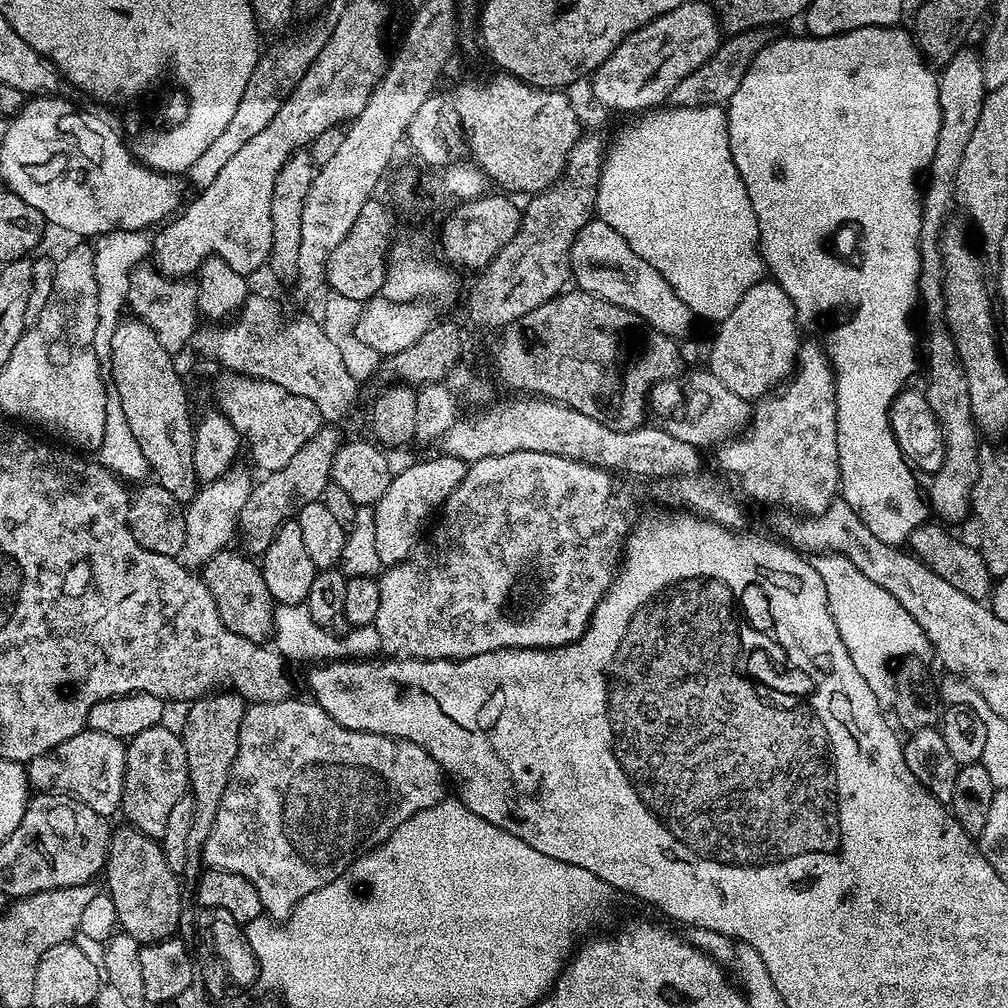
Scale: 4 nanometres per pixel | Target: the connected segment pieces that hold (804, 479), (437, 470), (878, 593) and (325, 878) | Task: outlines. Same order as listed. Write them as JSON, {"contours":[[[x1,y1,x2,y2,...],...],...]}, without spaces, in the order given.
{"contours":[[[801,343,796,367,786,387,763,397,751,409,750,423,742,438,727,441,719,452,721,466,728,472,740,472,745,490,764,504,781,500,785,509,815,514,837,499,840,463,836,376,819,343]],[[447,454,439,455,433,460,420,460,417,464,402,469,401,472,397,471,386,494,383,494,381,500,374,505,377,550,381,565,400,564,411,554,412,549,422,539,422,533,425,531,424,523,431,516,433,519,437,509,443,505,448,495,458,486,458,482,462,482,462,478,467,474,468,464,465,461]],[[822,552,811,557,810,563,818,570,818,578,822,578,822,586,826,586,826,598,830,606,830,614,834,618,834,626,838,626,838,634,842,634,842,642,846,642,846,650,854,662,858,674,870,686,874,698,881,709,891,709,896,697,896,678,887,664,901,658,920,658,929,651,930,645,922,626,902,610,902,602,894,598,882,586,874,586,854,562,837,552]],[[289,698,273,704,252,704,245,711,238,738,238,754,232,767,230,782,226,786,226,794,222,794,222,806,218,806,218,818,214,820,214,830,210,830,210,838,206,840,204,847,203,863,208,868,242,874,242,878,249,880,258,890,258,898,262,898,264,912,277,922,287,920,288,915,296,909,296,903,306,898,306,894,314,894,314,890,334,882,334,878,346,872,357,858,365,852,371,852,383,840,388,839,389,834,398,826,402,826,414,814,434,806,446,796,444,792,446,773,438,762,434,762,434,758,430,758,426,750,422,750,422,746,394,736,350,730,334,718,330,718,330,714,326,714,326,710,322,710,319,704,309,702,307,699,306,701,296,699]]]}

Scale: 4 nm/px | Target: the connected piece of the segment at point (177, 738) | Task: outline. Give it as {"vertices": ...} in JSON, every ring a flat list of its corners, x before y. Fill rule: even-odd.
{"vertices":[[163,723,131,737,126,744,126,774,120,812,127,823,142,834,162,838,166,834,166,822,170,813,188,791,188,767,186,746,179,731,171,732]]}

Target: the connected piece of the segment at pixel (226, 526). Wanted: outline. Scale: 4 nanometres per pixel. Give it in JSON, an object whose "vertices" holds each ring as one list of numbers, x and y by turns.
{"vertices":[[241,466,233,467,231,472,220,476,216,480,205,483,197,491,192,503,184,508,184,521,186,522,186,542,179,554,179,561,189,570,203,569,214,554,225,551,228,544,237,535,240,527,240,511,246,506,246,498,250,498,254,476,251,476]]}

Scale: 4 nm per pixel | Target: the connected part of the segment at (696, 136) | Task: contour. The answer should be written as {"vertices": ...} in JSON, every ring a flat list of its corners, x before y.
{"vertices":[[707,104,701,108,668,106,663,110,649,111,637,120,640,121,630,125,613,144,611,141,610,147,607,149,600,184,596,187,596,212,599,219,614,226,614,230,618,230,618,234,622,234,622,238,628,243,630,250,634,250,634,254,638,254,643,260,650,262,650,266,654,266,654,270,658,270,658,274,662,274,666,278,666,282,670,282,674,294,678,294,678,298,682,298,682,302,686,302,699,319,701,316,702,319,713,320,713,322,725,320,730,314,730,310,734,310,734,306,738,306,738,302,742,302,742,294,746,294,746,290,750,290,750,286,757,284,766,272,764,259,760,253,758,218,754,218,754,206,750,206,750,194,746,194,746,186,742,182,742,178,738,174,738,166,734,166,734,158,730,154,728,117,725,109,718,104]]}

